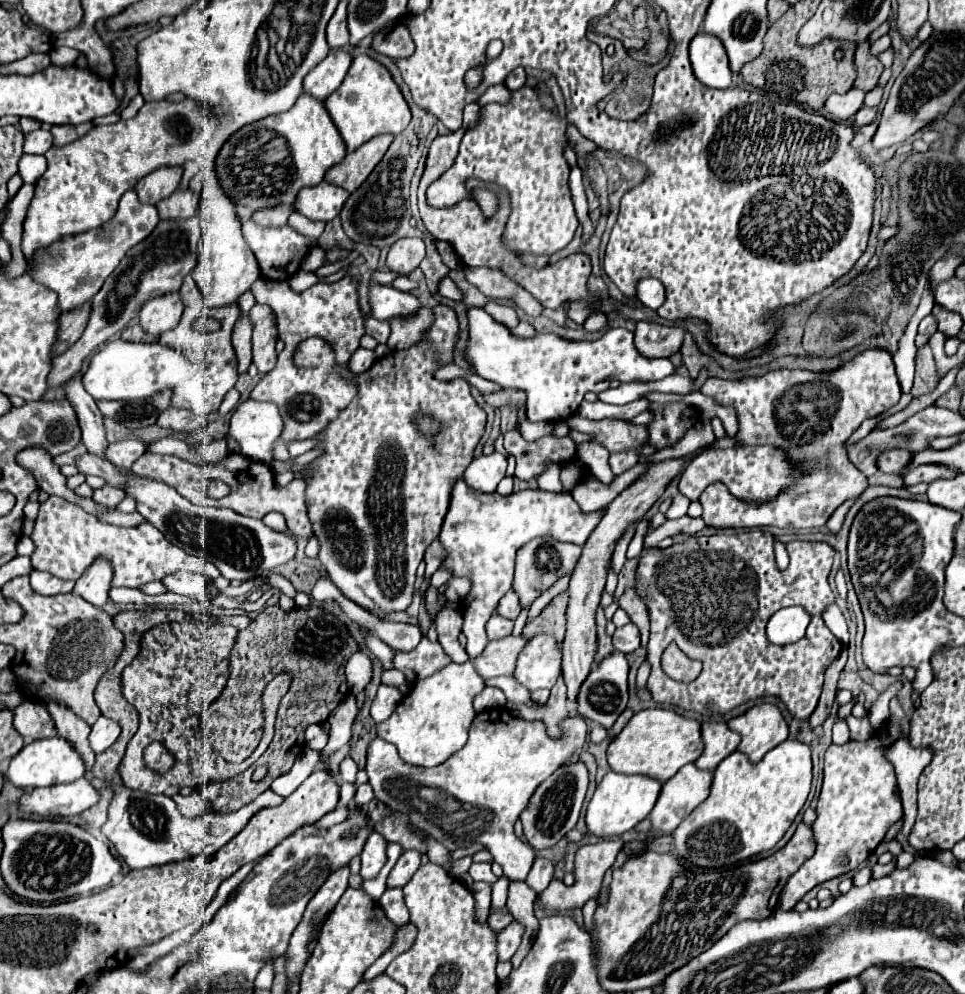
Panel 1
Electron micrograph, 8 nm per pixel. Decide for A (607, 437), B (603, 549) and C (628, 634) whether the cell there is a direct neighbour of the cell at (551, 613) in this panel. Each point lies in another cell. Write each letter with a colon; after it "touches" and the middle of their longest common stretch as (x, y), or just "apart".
A: apart
B: touches (564, 617)
C: apart

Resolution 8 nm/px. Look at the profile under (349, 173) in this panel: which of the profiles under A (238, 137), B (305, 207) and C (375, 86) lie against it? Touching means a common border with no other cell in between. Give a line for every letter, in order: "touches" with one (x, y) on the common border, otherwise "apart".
A: touches (333, 166)
B: touches (337, 185)
C: touches (370, 139)

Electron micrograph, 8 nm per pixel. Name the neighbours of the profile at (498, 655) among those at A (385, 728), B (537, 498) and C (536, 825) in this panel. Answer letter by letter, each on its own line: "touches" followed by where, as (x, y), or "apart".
A: touches (476, 672)
B: touches (481, 652)
C: apart

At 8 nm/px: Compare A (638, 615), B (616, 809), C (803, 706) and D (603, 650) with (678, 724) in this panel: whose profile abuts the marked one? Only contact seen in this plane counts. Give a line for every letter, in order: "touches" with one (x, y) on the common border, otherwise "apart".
A: apart
B: touches (637, 773)
C: touches (665, 706)
D: apart

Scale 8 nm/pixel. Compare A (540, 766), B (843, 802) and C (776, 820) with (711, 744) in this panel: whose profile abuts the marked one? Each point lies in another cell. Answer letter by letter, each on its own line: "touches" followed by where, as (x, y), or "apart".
A: apart
B: apart
C: touches (723, 760)

